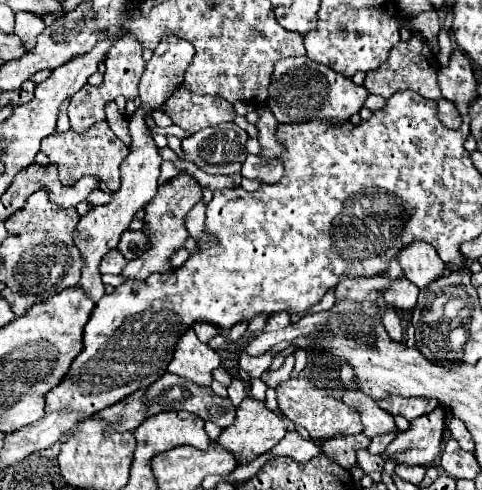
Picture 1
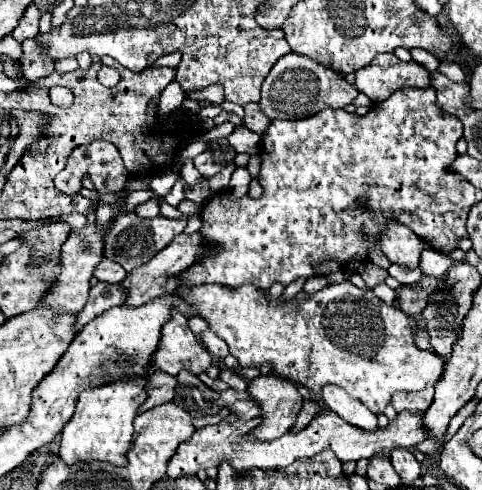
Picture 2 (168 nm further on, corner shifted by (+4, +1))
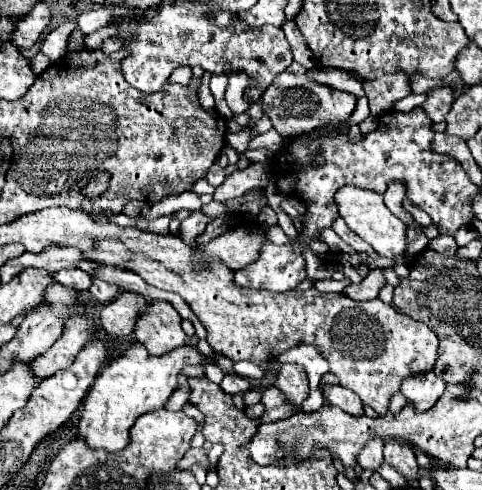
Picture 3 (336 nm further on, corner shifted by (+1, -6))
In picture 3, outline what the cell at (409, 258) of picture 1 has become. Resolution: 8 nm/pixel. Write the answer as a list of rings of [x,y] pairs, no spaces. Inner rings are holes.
[[[344,185],[334,193],[334,203],[338,207],[338,215],[346,221],[346,225],[360,235],[366,243],[372,245],[372,249],[380,257],[398,257],[404,255],[406,249],[406,223],[402,223],[396,215],[388,211],[388,207],[382,201],[382,195],[370,189],[362,189],[356,185]]]

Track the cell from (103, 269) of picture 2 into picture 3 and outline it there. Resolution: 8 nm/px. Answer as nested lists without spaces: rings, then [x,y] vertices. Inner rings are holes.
[[[94,279],[92,287],[90,287],[90,295],[94,297],[94,301],[98,301],[100,305],[106,305],[110,301],[114,301],[118,297],[120,289],[112,283],[106,283],[106,281],[100,281],[100,279]]]

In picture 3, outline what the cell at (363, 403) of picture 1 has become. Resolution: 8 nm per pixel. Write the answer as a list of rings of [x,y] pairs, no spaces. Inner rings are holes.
[[[326,385],[322,393],[324,393],[324,397],[326,397],[326,401],[328,401],[330,405],[340,407],[340,409],[342,409],[344,413],[348,413],[348,415],[358,417],[358,415],[364,413],[364,411],[362,411],[362,401],[360,401],[360,397],[354,395],[354,391],[342,387],[342,385]]]

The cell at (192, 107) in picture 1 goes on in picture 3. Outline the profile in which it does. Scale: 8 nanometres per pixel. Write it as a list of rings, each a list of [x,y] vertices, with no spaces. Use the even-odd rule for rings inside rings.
[[[272,128],[253,138],[248,144],[248,150],[265,148],[272,153],[276,153],[284,146],[284,144],[284,138],[274,128]]]

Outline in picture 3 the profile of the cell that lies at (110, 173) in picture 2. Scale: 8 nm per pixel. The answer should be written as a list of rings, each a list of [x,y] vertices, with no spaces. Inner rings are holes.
[[[96,173],[94,179],[86,185],[84,195],[88,195],[90,199],[98,199],[98,197],[106,191],[106,187],[108,187],[108,179],[110,179],[108,173]]]

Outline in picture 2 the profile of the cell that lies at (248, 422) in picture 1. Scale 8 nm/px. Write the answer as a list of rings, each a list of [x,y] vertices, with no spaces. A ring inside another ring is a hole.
[[[259,376],[249,382],[247,394],[261,410],[261,424],[253,428],[247,438],[275,440],[295,424],[301,410],[301,396],[297,394],[295,384],[275,380],[275,376]]]

